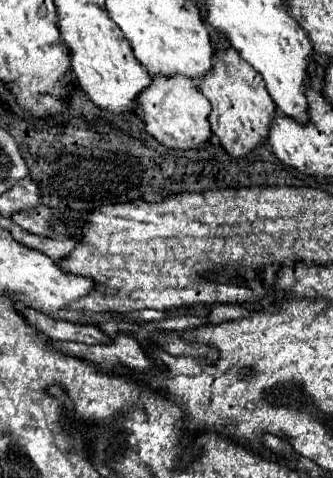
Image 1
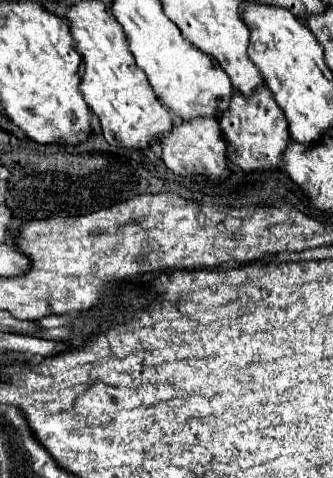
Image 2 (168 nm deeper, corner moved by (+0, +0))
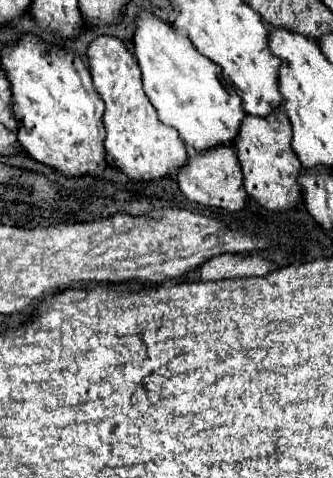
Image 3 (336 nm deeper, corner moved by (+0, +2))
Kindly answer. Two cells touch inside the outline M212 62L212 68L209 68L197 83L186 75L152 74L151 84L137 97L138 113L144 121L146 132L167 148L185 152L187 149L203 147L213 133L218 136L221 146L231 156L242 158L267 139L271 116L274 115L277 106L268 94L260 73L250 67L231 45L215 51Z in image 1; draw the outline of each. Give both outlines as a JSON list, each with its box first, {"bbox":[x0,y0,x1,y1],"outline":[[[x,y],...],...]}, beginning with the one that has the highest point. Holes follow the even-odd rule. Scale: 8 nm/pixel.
[{"bbox":[197,45,277,158],"outline":[[[231,45],[220,51],[215,51],[212,62],[212,68],[209,68],[208,72],[202,75],[197,82],[198,89],[211,104],[211,112],[208,116],[211,133],[218,136],[221,146],[231,156],[242,158],[267,139],[271,116],[274,115],[277,106],[270,94],[268,94],[264,79],[262,79],[260,73],[250,67]]]},{"bbox":[136,74,211,152],"outline":[[[152,74],[151,84],[140,92],[136,105],[146,132],[167,148],[185,152],[187,149],[203,147],[211,136],[208,120],[211,104],[189,76]]]}]

